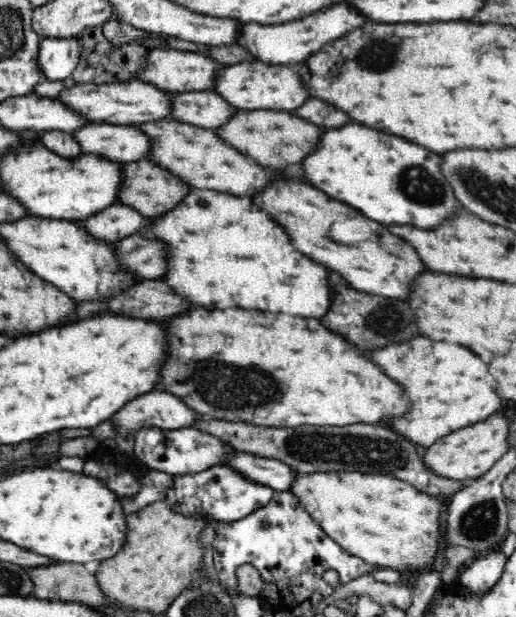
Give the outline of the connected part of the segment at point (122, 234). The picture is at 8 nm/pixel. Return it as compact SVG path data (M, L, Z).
M119 202L115 206L101 210L95 216L83 220L81 224L89 230L89 234L93 238L115 244L115 242L121 242L121 240L137 234L143 220L145 220L143 214L139 214L135 208L129 208L127 204Z

